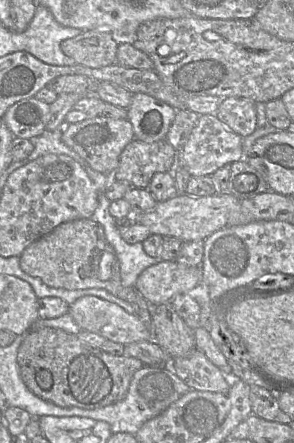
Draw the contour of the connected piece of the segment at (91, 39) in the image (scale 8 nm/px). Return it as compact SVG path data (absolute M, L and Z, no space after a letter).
M86 31L61 43L63 53L73 58L76 64L100 68L116 63L119 43L103 31Z

